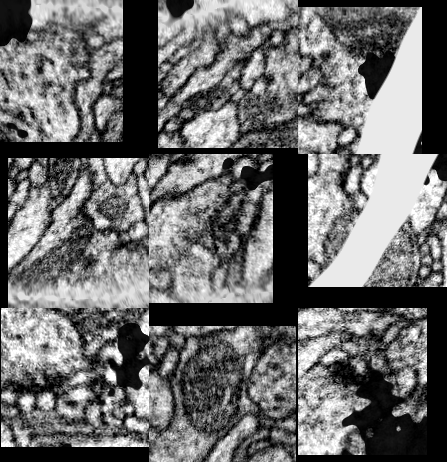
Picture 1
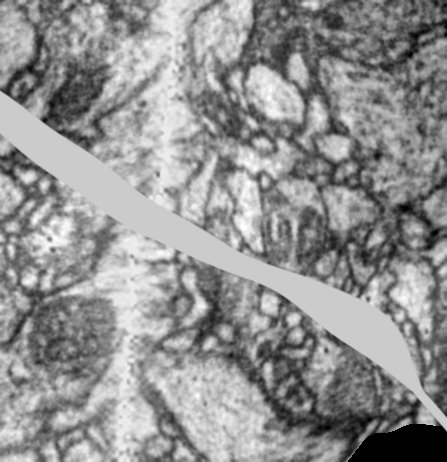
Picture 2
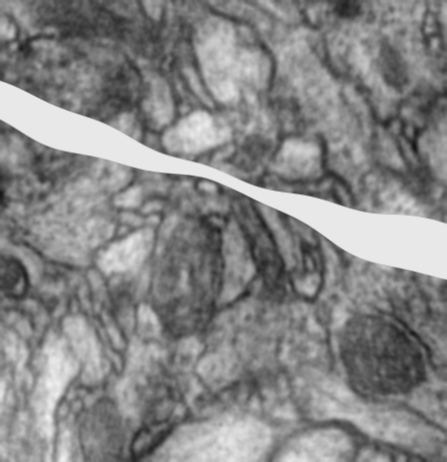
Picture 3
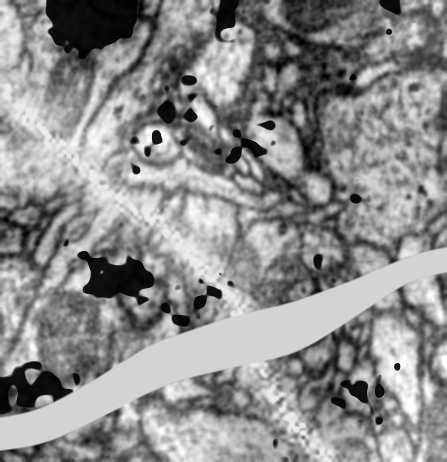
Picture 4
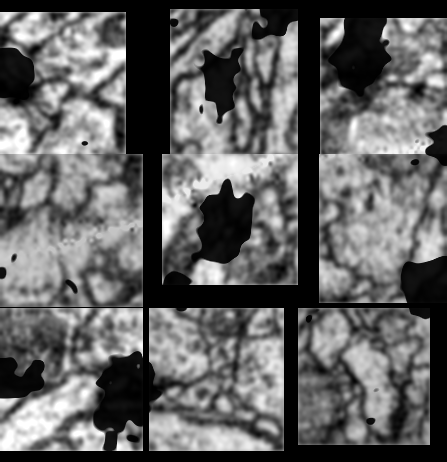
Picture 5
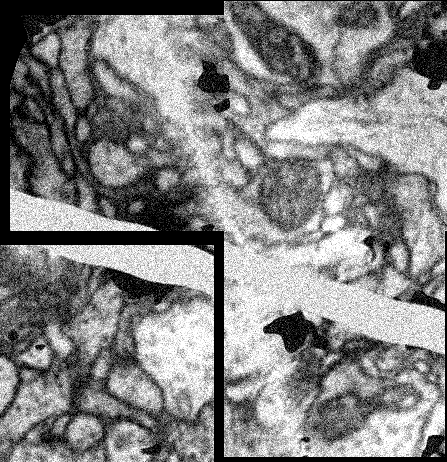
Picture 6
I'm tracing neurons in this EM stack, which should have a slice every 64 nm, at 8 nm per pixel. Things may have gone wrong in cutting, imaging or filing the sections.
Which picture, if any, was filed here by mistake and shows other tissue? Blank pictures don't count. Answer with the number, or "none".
6

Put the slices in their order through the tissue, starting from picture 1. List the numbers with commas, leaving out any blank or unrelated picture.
1, 5, 3, 2, 4

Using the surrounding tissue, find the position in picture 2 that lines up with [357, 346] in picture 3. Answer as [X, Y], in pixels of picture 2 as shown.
[96, 325]

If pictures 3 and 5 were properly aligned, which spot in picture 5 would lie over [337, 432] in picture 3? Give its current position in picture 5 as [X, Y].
[77, 425]

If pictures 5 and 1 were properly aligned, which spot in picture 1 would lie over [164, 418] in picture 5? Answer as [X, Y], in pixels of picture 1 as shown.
[51, 418]

